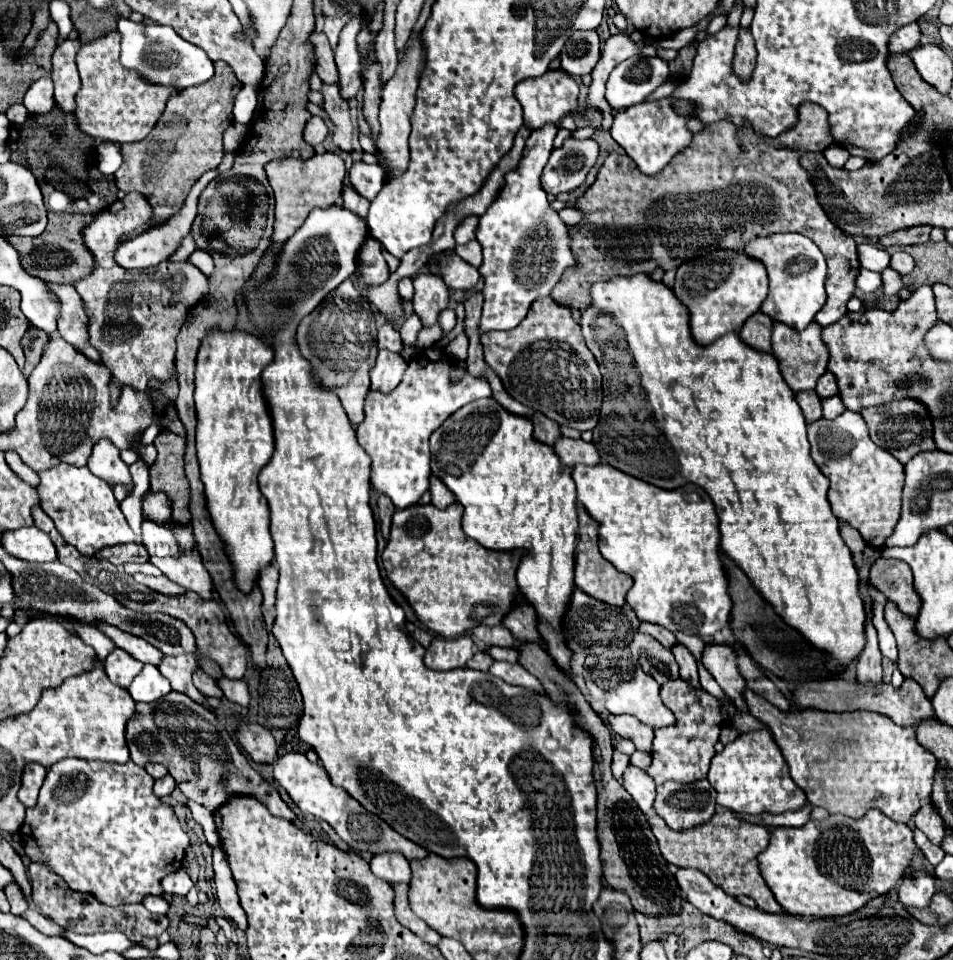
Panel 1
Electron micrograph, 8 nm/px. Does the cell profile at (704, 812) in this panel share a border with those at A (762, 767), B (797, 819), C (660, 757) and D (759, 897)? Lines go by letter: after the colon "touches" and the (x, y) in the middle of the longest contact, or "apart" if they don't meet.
A: touches (713, 789)
B: apart
C: touches (681, 782)
D: touches (684, 829)

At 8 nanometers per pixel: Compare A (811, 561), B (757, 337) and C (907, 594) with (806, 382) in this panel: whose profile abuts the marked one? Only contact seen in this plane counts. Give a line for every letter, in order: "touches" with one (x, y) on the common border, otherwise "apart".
A: touches (781, 373)
B: touches (770, 337)
C: apart

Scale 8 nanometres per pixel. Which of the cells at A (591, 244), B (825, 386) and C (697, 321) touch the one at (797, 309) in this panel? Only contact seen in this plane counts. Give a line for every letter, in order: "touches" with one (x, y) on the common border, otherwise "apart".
A: touches (815, 245)
B: apart
C: touches (766, 274)

